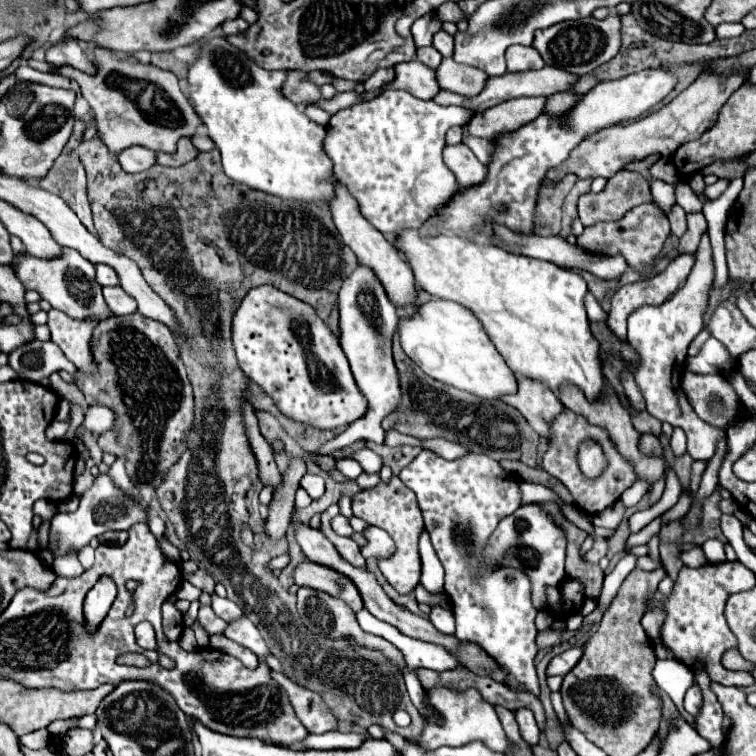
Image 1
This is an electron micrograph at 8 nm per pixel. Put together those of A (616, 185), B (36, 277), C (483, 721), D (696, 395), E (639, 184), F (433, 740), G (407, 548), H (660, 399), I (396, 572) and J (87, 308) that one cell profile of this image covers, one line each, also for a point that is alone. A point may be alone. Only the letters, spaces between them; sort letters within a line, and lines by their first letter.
A E
B J
C F
D
G I
H

